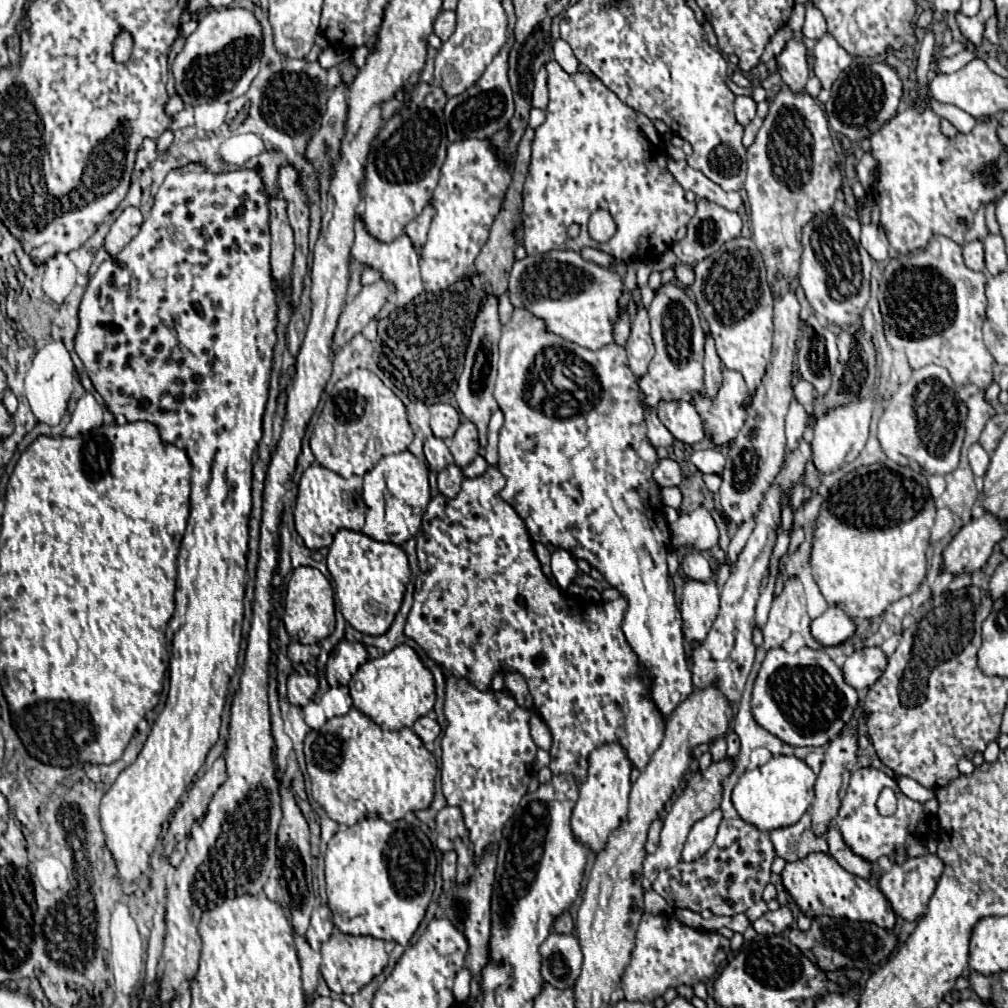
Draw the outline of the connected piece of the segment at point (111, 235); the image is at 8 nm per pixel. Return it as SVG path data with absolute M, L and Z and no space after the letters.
M126 207L106 235L106 243L104 243L106 251L110 255L120 253L124 245L130 243L130 239L138 233L140 225L142 225L142 213L136 207Z

